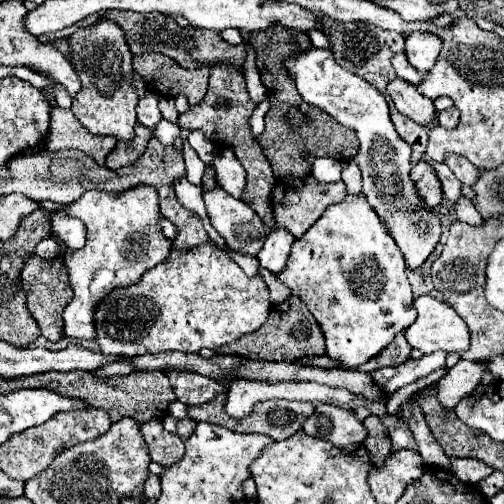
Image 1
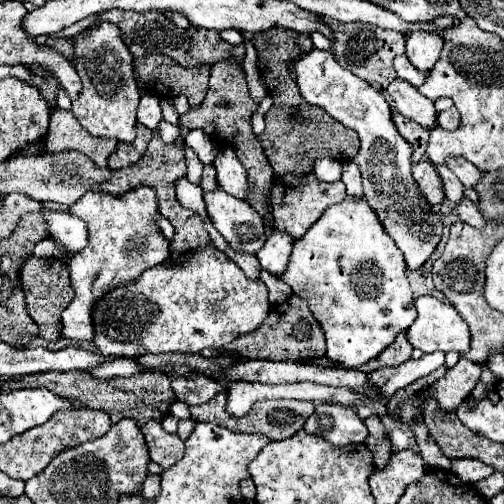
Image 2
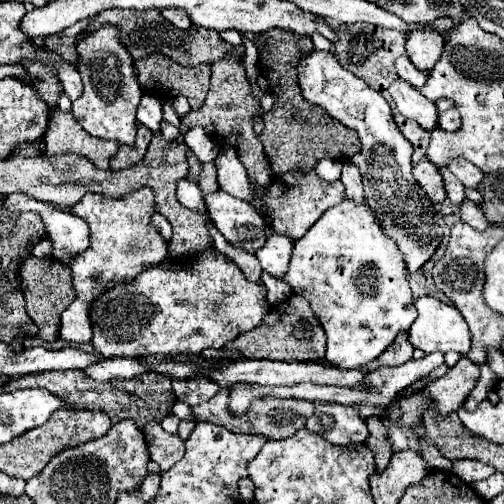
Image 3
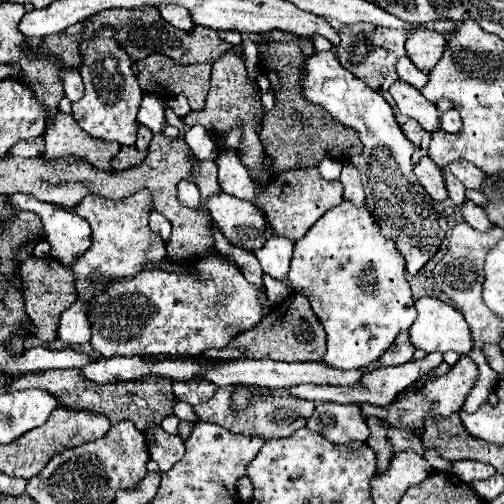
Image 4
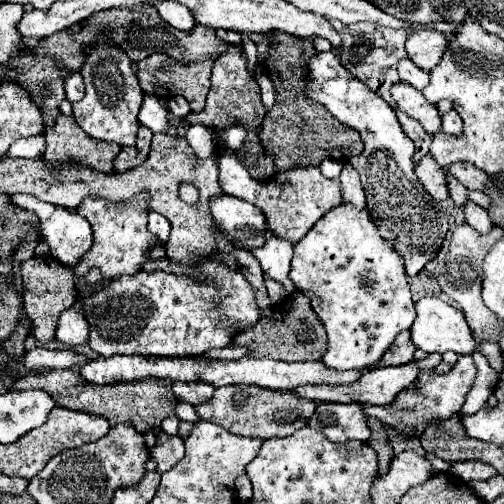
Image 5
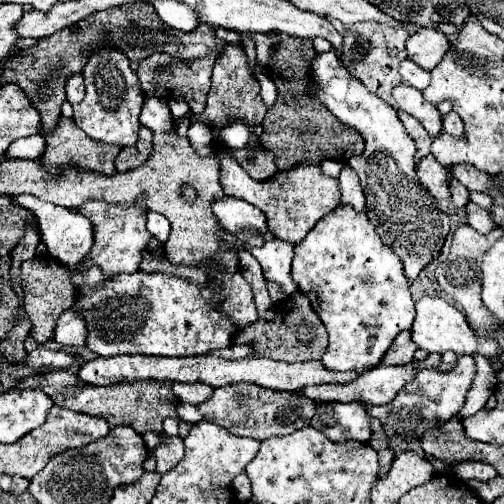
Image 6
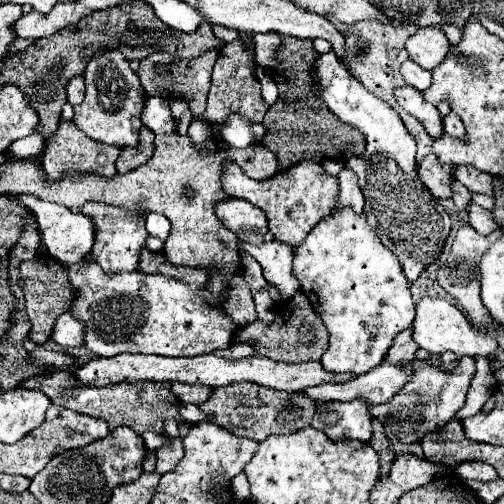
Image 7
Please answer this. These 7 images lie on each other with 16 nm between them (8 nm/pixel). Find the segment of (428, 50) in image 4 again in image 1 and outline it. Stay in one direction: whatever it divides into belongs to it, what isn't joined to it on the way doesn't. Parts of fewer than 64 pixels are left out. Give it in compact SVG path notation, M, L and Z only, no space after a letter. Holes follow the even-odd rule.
M412 32L406 36L406 58L418 72L428 72L442 50L442 40L428 32Z

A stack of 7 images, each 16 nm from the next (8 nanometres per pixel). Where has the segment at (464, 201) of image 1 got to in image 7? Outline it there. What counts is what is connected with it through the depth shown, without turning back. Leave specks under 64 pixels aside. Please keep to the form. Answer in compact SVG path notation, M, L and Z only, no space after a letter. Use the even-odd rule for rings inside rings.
M470 204L466 212L468 212L468 224L470 224L476 232L480 232L480 234L486 236L486 234L490 234L492 230L498 228L498 224L494 222L490 210L484 210L484 208L476 206L476 204Z

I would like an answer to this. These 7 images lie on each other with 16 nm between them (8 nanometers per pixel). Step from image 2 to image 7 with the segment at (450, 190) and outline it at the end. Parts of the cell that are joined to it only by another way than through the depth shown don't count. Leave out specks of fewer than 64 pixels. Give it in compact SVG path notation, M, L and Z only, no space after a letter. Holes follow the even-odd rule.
M458 180L452 182L452 200L458 210L466 210L466 206L470 204L470 190L462 186Z

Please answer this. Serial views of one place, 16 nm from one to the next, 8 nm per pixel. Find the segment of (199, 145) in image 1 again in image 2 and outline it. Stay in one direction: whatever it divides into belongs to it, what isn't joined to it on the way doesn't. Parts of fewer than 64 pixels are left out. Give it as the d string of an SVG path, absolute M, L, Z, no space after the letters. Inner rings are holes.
M192 130L188 134L186 142L188 142L188 146L192 146L198 158L204 164L212 163L219 152L216 144L210 138L206 138L204 132L200 132L200 130Z

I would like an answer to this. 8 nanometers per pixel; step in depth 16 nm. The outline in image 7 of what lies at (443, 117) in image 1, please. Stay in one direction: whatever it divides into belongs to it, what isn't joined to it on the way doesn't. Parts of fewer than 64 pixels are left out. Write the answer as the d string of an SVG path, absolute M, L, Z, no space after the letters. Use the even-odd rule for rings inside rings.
M450 112L444 116L444 132L454 136L454 138L462 138L464 140L464 124L460 120L460 116L456 116L456 112Z

